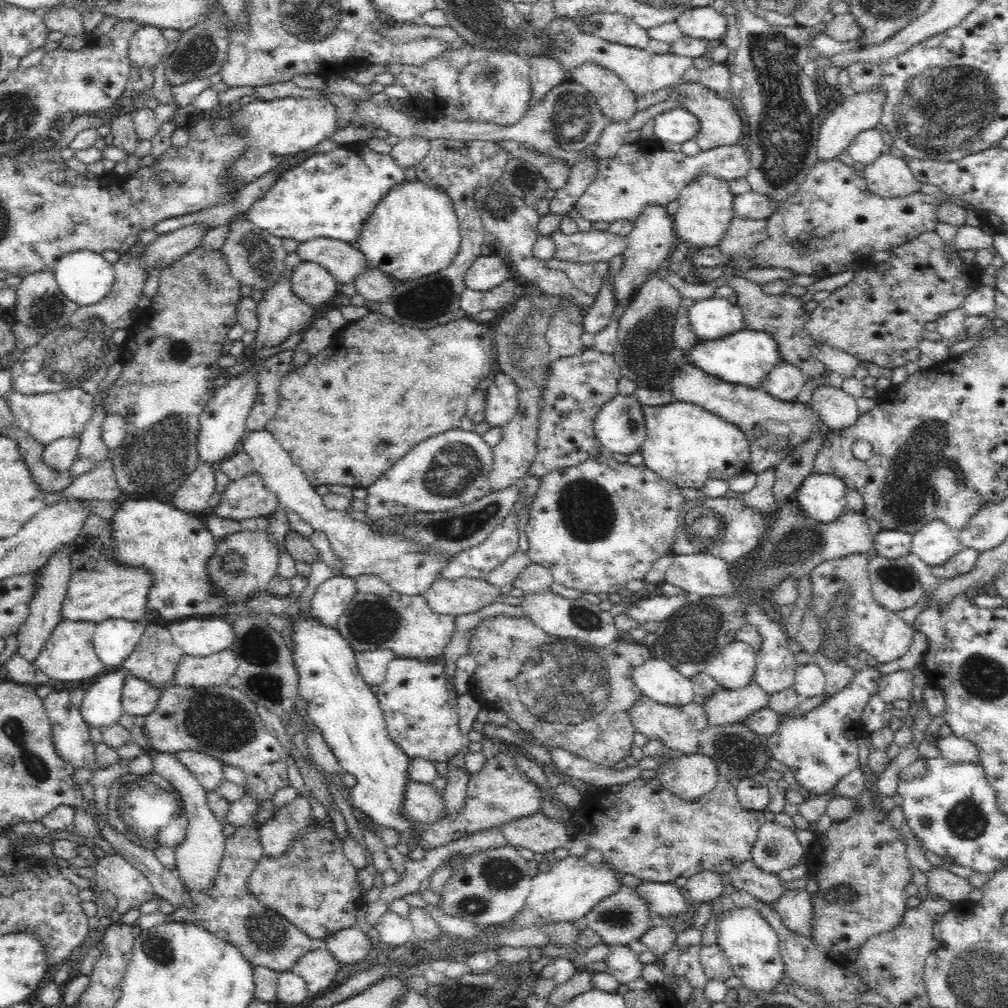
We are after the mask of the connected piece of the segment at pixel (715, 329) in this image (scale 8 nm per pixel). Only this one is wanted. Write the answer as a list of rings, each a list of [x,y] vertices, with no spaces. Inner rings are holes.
[[[710,297],[688,308],[690,324],[699,340],[714,340],[731,335],[745,326],[742,309],[734,300]]]

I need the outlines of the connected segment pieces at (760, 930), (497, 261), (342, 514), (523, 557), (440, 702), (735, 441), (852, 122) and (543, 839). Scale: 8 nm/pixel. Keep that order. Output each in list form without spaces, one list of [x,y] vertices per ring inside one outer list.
[[[730,906],[728,913],[717,920],[716,934],[717,945],[724,951],[734,975],[741,979],[746,991],[751,995],[772,992],[784,976],[786,964],[781,956],[777,931],[766,921],[761,911],[755,907]]]
[[[488,255],[474,259],[472,266],[466,271],[465,283],[470,290],[484,292],[510,278],[516,277],[506,260]]]
[[[265,428],[257,431],[247,430],[241,441],[243,451],[251,458],[253,472],[264,481],[266,488],[275,493],[280,507],[294,510],[304,522],[311,524],[314,530],[322,530],[326,534],[333,553],[342,563],[342,576],[355,578],[360,575],[378,575],[396,593],[417,596],[430,589],[452,560],[453,556],[444,554],[440,548],[420,544],[416,540],[394,535],[392,532],[380,531],[376,526],[352,519],[350,511],[328,510],[323,503],[323,491],[309,483],[303,470],[296,466],[289,454],[282,449],[281,442]]]
[[[519,548],[517,551],[514,551],[514,554],[511,554],[504,562],[502,562],[502,564],[500,564],[500,566],[497,566],[496,568],[494,568],[494,570],[491,570],[491,571],[490,571],[490,574],[488,574],[488,577],[486,578],[486,580],[487,580],[488,583],[493,584],[493,586],[494,586],[495,588],[498,588],[498,589],[501,591],[501,594],[500,594],[499,598],[497,599],[498,602],[500,602],[499,599],[500,599],[501,596],[503,596],[503,595],[509,596],[509,595],[510,595],[510,592],[511,592],[512,589],[514,588],[514,580],[516,580],[516,578],[518,577],[518,574],[520,574],[520,572],[522,572],[522,570],[524,570],[524,568],[526,568],[527,566],[530,566],[530,564],[532,564],[532,563],[533,563],[533,562],[531,561],[531,558],[529,557],[529,555],[526,555],[526,554]]]
[[[396,658],[387,667],[384,680],[374,689],[383,710],[389,738],[406,753],[409,760],[423,758],[447,762],[468,746],[467,736],[458,729],[458,694],[452,679],[446,680],[446,659],[418,661],[414,658]]]
[[[673,400],[664,406],[655,406],[643,410],[647,435],[640,451],[643,463],[648,469],[655,472],[660,478],[674,483],[680,488],[696,488],[700,490],[708,479],[730,480],[733,476],[748,471],[751,460],[751,451],[746,435],[730,422],[722,420],[717,414],[694,404]]]
[[[881,85],[876,90],[862,93],[849,93],[848,98],[834,105],[831,113],[822,120],[820,134],[818,134],[818,157],[817,160],[834,160],[845,153],[858,134],[866,130],[876,129],[882,116],[884,102]]]
[[[540,812],[510,821],[508,825],[500,826],[500,829],[512,846],[528,848],[534,853],[552,854],[556,848],[562,848],[569,842],[564,823],[552,821]]]

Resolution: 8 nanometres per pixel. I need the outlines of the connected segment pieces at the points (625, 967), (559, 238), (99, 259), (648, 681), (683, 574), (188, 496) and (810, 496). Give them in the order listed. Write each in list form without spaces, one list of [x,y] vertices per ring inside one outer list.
[[[608,945],[608,956],[605,958],[606,970],[619,982],[628,984],[640,978],[644,964],[638,960],[628,945]]]
[[[558,229],[552,236],[552,240],[556,245],[556,253],[554,259],[562,261],[572,261],[580,263],[598,262],[600,260],[609,261],[615,256],[623,256],[628,247],[627,238],[620,238],[607,231],[590,229],[589,231],[578,231],[576,234],[563,234]]]
[[[88,250],[62,256],[53,271],[62,294],[79,307],[100,302],[114,286],[112,265],[102,255]]]
[[[648,659],[632,672],[635,685],[650,699],[666,706],[685,705],[695,695],[693,682],[678,673],[664,659]]]
[[[708,553],[677,554],[664,581],[682,588],[691,598],[718,598],[735,591],[728,568],[725,560]]]
[[[199,464],[173,493],[170,504],[183,513],[209,512],[208,500],[215,491],[217,465]]]
[[[813,472],[802,481],[794,499],[806,517],[829,523],[836,521],[844,512],[846,491],[841,478]]]

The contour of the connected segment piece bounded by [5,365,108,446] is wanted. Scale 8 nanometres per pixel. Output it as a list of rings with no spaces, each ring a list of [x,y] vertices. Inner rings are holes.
[[[105,365],[92,374],[88,380],[84,380],[80,386],[63,389],[59,392],[32,394],[23,396],[16,390],[10,390],[6,396],[6,402],[14,415],[16,426],[28,431],[34,439],[40,441],[42,445],[48,446],[54,439],[62,437],[79,437],[82,434],[84,425],[90,420],[94,412],[94,396],[97,387],[106,376],[107,367]]]

